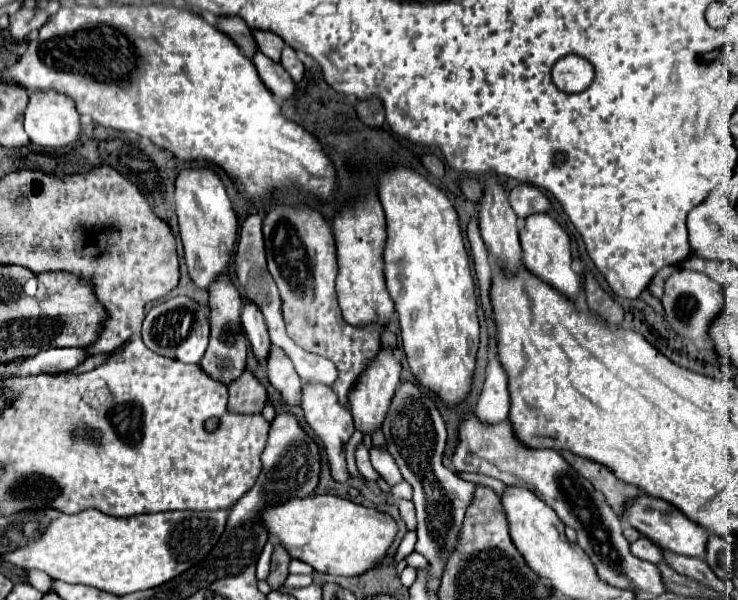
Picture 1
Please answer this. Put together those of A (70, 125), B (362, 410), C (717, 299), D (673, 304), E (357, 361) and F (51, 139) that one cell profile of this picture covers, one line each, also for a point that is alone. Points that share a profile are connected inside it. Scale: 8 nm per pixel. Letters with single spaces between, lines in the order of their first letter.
A F
B
C D
E

